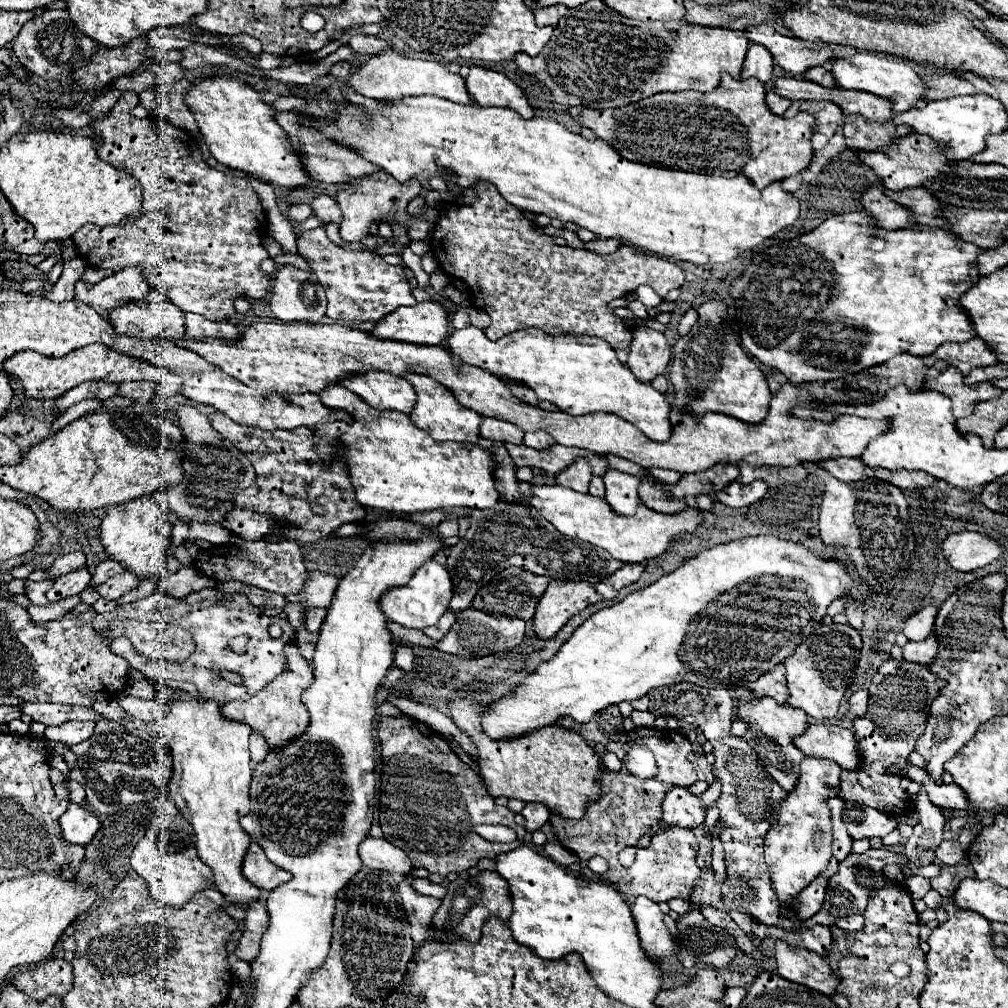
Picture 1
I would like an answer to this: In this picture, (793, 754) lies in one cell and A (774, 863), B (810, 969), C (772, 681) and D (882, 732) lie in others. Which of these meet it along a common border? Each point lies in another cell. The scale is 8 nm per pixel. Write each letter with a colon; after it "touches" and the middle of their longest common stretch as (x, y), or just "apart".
A: touches (798, 777)
B: apart
C: touches (764, 697)
D: apart

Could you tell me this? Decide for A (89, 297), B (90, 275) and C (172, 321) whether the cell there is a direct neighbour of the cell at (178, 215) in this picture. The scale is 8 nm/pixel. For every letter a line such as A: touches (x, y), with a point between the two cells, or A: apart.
A: touches (141, 274)
B: touches (100, 267)
C: touches (175, 304)

